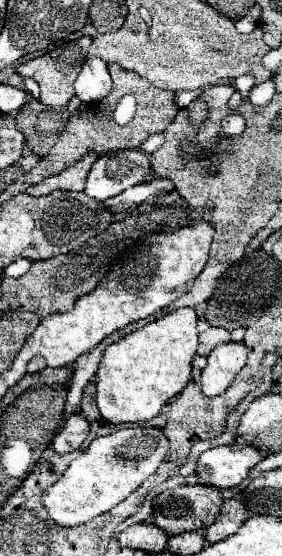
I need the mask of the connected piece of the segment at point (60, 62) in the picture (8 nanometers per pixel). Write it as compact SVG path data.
M83 35L83 37L79 37L77 41L69 41L69 43L61 45L61 47L57 47L57 49L53 49L53 51L41 55L41 57L35 57L35 59L31 59L31 61L27 61L27 63L21 63L21 65L17 67L17 73L23 75L23 77L33 77L33 79L39 83L39 87L41 87L41 97L39 97L39 101L41 101L41 103L53 105L53 107L57 107L57 105L59 105L59 107L65 107L67 101L75 95L75 91L73 91L73 81L75 81L77 73L81 71L81 65L83 65L83 61L85 61L85 55L87 55L89 47L91 47L91 37Z

